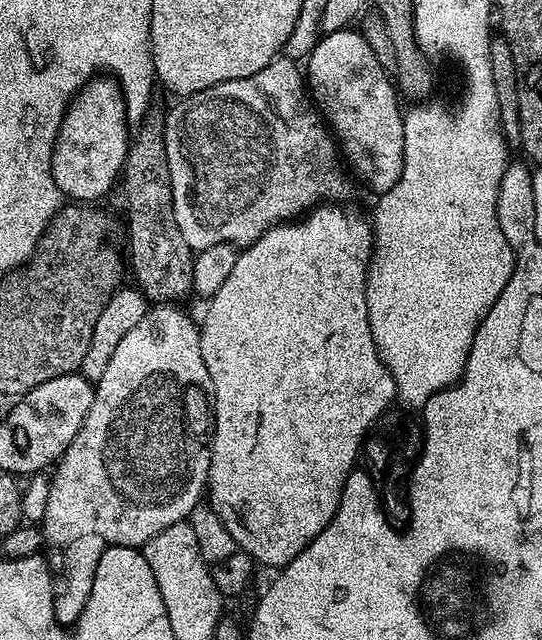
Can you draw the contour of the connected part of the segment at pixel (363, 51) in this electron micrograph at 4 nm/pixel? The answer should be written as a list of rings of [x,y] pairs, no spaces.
[[[352,27],[326,32],[308,55],[307,64],[312,103],[335,133],[348,167],[353,167],[374,188],[374,193],[391,190],[403,174],[405,161],[403,108],[397,105],[399,93],[390,73],[375,58],[375,50],[367,46],[367,38]]]

